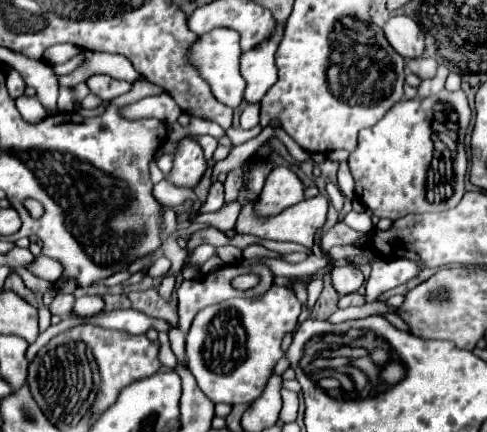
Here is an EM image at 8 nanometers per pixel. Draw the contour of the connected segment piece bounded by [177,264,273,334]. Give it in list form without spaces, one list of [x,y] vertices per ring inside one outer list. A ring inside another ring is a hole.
[[[255,264],[255,266],[223,266],[223,268],[217,268],[215,272],[199,278],[199,280],[183,280],[181,286],[177,289],[177,312],[179,312],[179,324],[177,328],[183,330],[185,334],[189,332],[189,326],[193,322],[193,318],[197,316],[199,310],[211,306],[211,304],[219,304],[219,302],[225,302],[229,298],[237,298],[237,296],[247,296],[247,298],[253,298],[253,296],[261,296],[263,292],[267,292],[273,284],[273,274],[267,266],[261,266],[261,264]],[[241,274],[255,274],[259,276],[259,284],[249,288],[249,290],[237,290],[231,286],[231,280],[235,276],[241,276]]]

